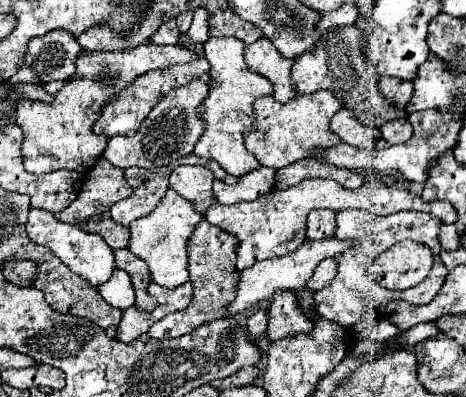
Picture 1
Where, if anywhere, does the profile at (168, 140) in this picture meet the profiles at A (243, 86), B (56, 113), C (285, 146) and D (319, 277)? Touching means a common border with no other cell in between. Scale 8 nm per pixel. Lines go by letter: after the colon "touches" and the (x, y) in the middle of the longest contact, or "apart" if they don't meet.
A: touches (200, 117)
B: touches (105, 148)
C: apart
D: apart

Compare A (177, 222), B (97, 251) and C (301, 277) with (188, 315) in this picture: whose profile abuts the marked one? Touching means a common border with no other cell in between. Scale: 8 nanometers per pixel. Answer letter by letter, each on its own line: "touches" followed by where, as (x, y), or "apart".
A: touches (186, 248)
B: apart
C: touches (235, 294)

